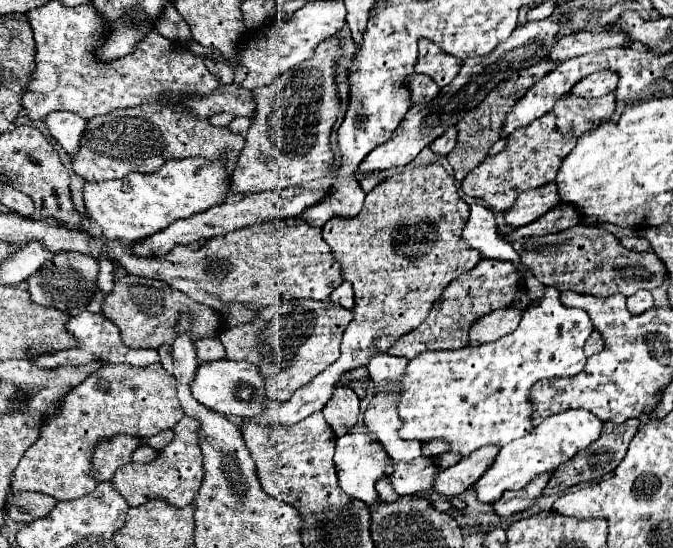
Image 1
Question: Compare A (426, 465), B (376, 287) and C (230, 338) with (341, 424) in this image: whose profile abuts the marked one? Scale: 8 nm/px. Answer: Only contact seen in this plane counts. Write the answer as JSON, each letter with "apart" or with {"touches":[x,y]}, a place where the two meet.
{"A":"apart","B":{"touches":[329,398]},"C":"apart"}

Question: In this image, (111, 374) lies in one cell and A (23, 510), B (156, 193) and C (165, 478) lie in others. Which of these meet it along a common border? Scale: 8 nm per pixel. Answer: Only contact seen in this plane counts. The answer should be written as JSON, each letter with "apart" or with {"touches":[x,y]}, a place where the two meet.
{"A":{"touches":[37,491]},"B":"apart","C":{"touches":[178,421]}}

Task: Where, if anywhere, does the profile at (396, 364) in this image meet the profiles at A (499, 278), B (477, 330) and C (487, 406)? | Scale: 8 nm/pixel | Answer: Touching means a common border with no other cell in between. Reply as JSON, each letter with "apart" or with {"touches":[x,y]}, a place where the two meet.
{"A":{"touches":[397,356]},"B":"apart","C":{"touches":[398,379]}}

